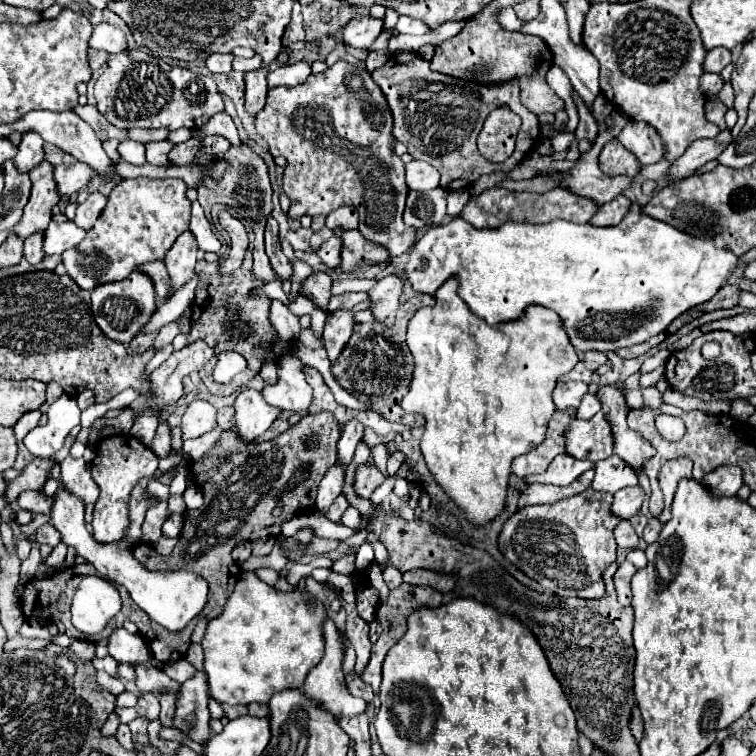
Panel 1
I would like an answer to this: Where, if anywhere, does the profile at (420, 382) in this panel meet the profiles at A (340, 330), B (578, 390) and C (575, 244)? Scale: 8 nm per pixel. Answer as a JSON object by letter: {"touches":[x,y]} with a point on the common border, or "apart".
{"A":"apart","B":{"touches":[552,395]},"C":{"touches":[507,320]}}

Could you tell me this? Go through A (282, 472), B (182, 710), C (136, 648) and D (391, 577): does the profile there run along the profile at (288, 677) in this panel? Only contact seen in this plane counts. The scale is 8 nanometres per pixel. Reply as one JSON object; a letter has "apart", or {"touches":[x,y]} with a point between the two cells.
{"A":{"touches":[228,598]},"B":{"touches":[206,681]},"C":"apart","D":"apart"}

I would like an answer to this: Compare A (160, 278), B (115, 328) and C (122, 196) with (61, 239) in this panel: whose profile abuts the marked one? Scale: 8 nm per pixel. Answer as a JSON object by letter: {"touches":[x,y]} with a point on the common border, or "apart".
{"A":"apart","B":"apart","C":{"touches":[76,246]}}

